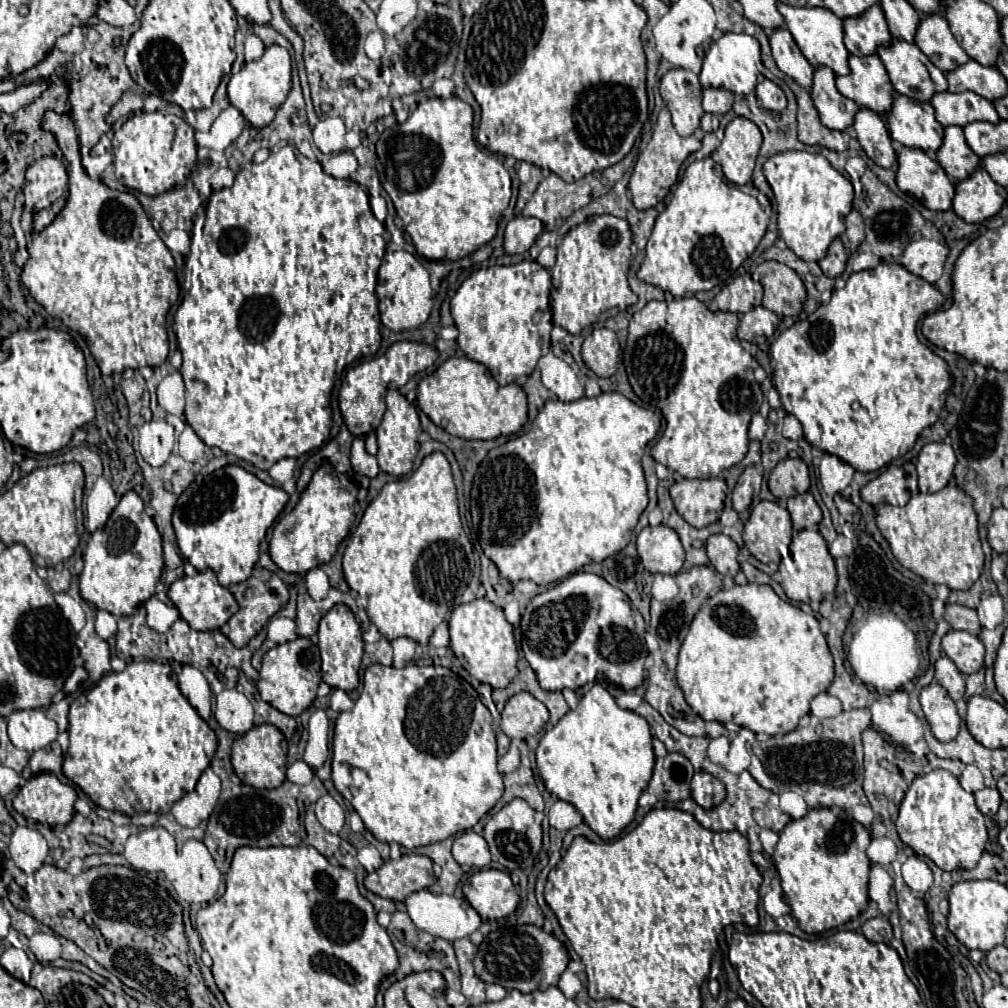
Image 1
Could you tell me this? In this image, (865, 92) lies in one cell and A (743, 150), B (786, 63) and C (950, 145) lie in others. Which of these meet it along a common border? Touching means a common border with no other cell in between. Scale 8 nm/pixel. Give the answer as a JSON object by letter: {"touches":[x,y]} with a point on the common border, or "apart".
{"A":"apart","B":"apart","C":"apart"}

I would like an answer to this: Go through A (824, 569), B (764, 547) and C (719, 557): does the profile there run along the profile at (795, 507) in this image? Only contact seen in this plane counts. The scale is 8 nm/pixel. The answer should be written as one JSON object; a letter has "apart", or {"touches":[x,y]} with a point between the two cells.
{"A":{"touches":[805,529]},"B":{"touches":[790,518]},"C":"apart"}

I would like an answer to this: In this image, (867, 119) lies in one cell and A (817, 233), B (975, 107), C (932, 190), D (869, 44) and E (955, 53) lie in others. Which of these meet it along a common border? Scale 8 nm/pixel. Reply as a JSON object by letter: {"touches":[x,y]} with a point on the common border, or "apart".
{"A":"apart","B":"apart","C":{"touches":[896,156]},"D":"apart","E":"apart"}

